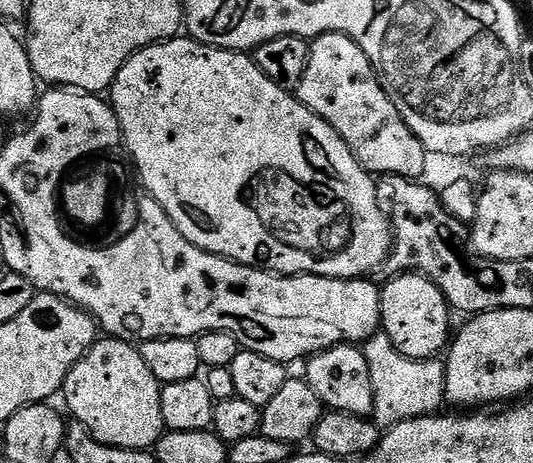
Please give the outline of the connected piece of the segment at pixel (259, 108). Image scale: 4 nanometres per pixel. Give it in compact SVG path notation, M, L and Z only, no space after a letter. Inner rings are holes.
M176 37L166 43L141 47L112 81L109 102L115 109L117 126L123 131L126 154L133 160L134 170L135 167L139 170L139 179L143 182L140 184L161 205L161 209L165 209L182 235L202 251L232 259L234 263L244 263L247 267L262 267L276 275L320 275L330 279L362 279L370 276L374 267L375 270L382 268L387 260L393 242L391 220L384 204L383 207L379 204L379 191L371 172L360 165L333 125L317 117L317 113L310 111L292 92L269 81L250 54L210 47L190 37Z

